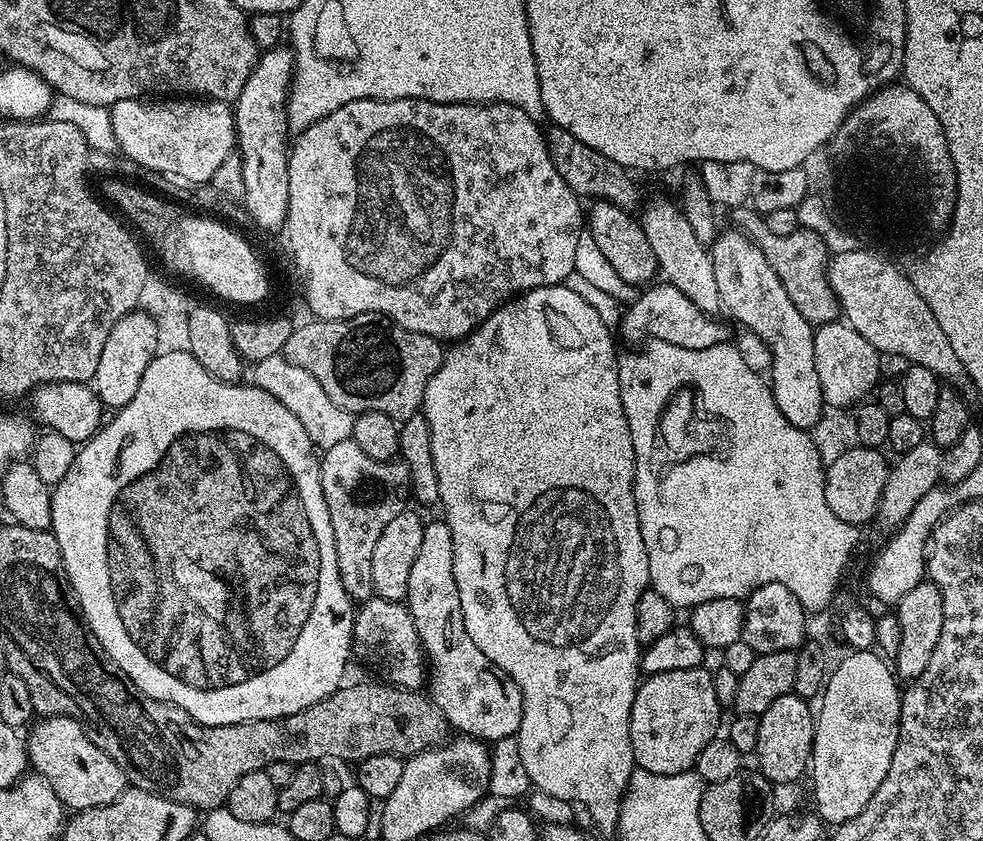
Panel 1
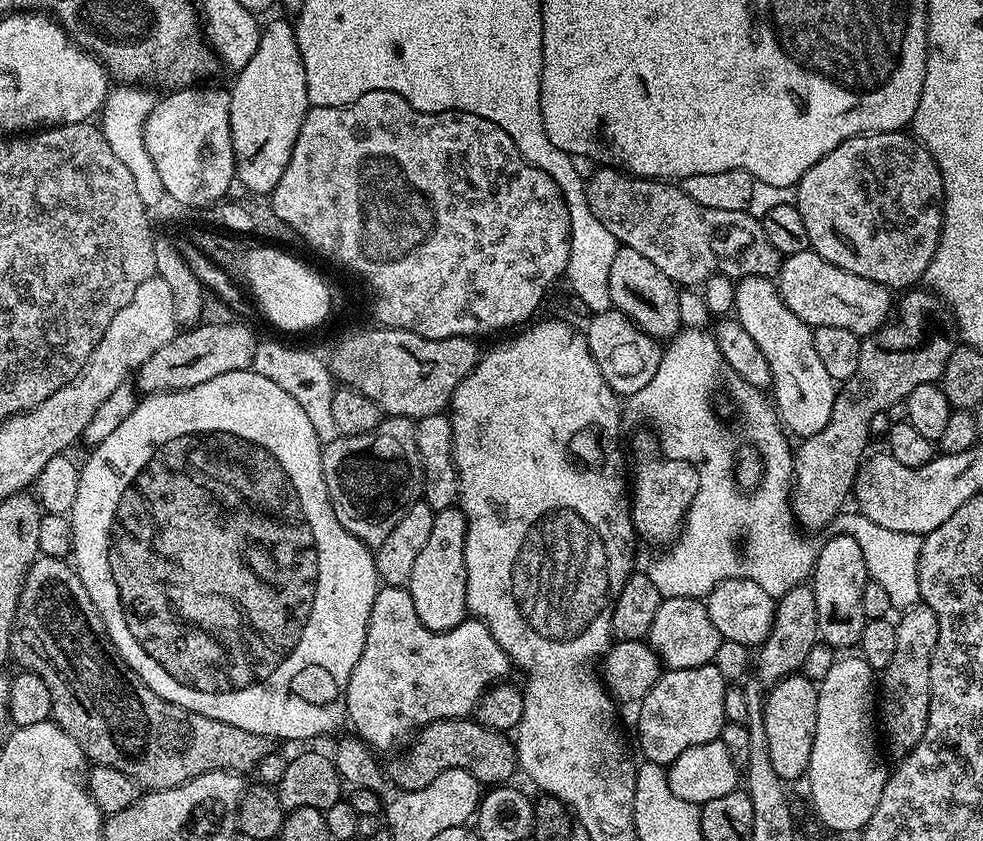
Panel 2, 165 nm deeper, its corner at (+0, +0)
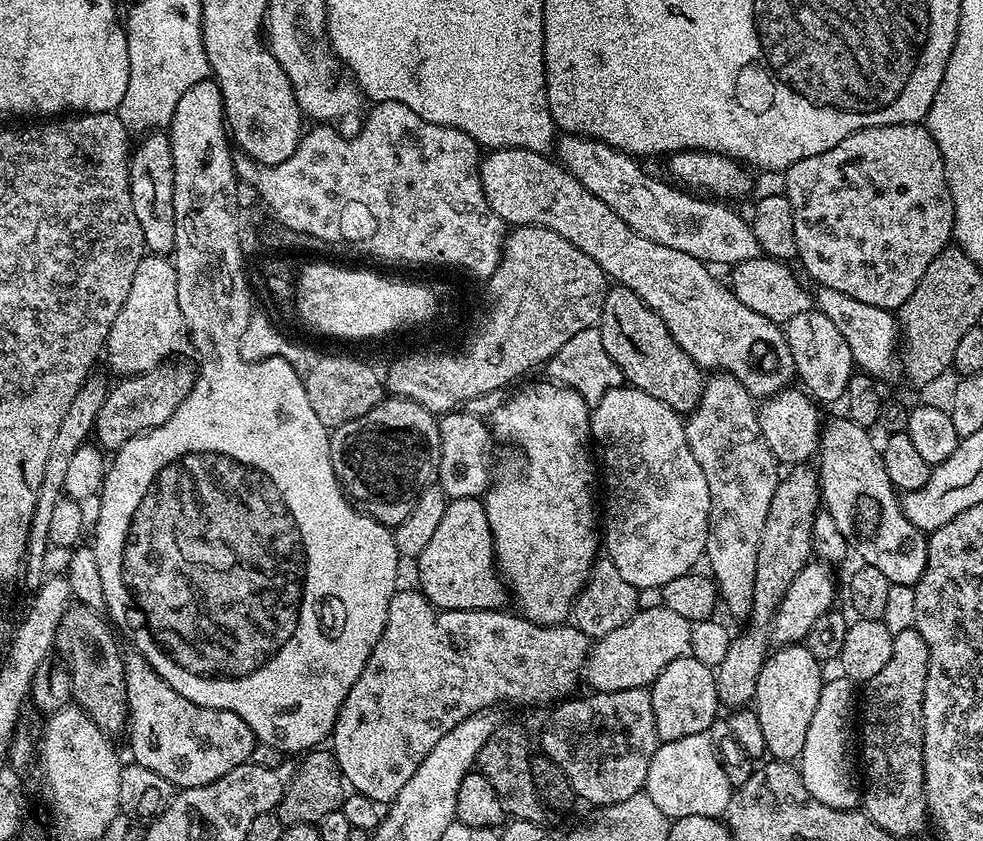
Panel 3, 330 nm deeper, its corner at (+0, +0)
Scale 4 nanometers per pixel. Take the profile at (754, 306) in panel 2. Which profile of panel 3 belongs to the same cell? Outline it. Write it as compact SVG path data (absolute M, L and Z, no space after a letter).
M849 418L832 420L823 425L820 433L818 449L818 479L820 481L820 499L823 507L834 518L838 530L842 530L842 538L848 540L849 549L857 552L863 563L875 566L892 584L911 584L915 586L926 570L926 554L928 553L928 536L906 518L900 505L898 490L886 478L886 466L882 462L882 454L878 444L872 441L873 433L862 425L856 425Z

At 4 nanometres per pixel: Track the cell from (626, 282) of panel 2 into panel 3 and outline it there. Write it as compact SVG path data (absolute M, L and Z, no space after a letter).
M609 287L598 327L606 354L614 358L631 387L650 394L650 398L658 398L658 402L666 402L666 406L675 412L690 414L695 410L704 389L705 373L693 362L690 354L674 342L670 330L666 330L664 319L646 306L634 290Z

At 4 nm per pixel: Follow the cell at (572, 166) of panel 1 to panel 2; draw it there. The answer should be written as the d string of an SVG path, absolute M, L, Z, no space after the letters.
M600 166L597 168L600 169L592 177L589 175L586 180L586 202L590 202L590 211L594 213L594 218L598 218L598 222L602 222L602 226L606 226L606 230L610 230L610 234L614 234L617 245L629 248L630 250L638 250L638 254L643 254L649 262L654 262L654 266L658 266L658 270L662 270L662 274L666 274L666 278L670 278L677 286L685 286L684 284L700 286L712 276L728 276L732 281L739 282L748 276L767 276L772 278L779 273L780 261L782 259L780 252L774 250L774 246L770 246L770 238L766 238L766 230L763 223L757 217L755 220L751 216L751 211L708 209L706 206L699 205L694 199L688 197L683 189L675 183L633 176L616 166Z

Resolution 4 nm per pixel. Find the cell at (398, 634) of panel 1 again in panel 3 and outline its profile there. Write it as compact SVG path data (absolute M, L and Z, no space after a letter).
M397 590L390 598L382 638L378 638L378 646L374 646L362 674L358 674L358 682L354 682L346 702L342 702L336 724L332 728L330 751L335 756L347 787L351 791L366 794L366 798L376 801L381 806L387 805L398 794L398 790L402 790L402 786L406 786L406 782L410 782L410 778L414 778L414 770L418 770L418 766L422 766L422 758L426 758L426 754L430 754L430 750L434 750L434 745L446 734L450 734L450 730L454 730L454 726L458 726L458 722L462 722L466 718L470 718L472 714L478 714L487 708L501 706L500 704L549 703L548 705L551 705L553 702L560 702L571 697L577 691L577 689L575 690L576 683L581 683L589 651L590 637L582 634L582 630L578 630L568 622L535 624L512 610L493 610L490 608L437 610L433 608L431 602L425 598L421 591L404 592L404 590Z

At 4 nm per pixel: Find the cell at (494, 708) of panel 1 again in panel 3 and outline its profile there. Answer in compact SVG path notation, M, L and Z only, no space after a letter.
M471 496L449 500L446 514L442 514L430 543L420 556L415 557L414 564L420 575L419 591L437 610L500 610L505 607L506 585L496 567L496 551L492 545L490 522L486 522L483 499Z

